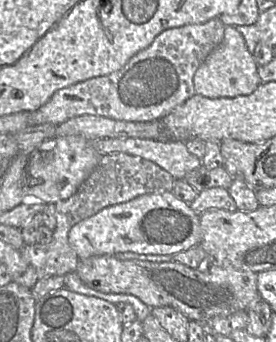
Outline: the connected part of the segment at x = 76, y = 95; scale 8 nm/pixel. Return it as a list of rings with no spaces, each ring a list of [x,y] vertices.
[[[219,18],[202,24],[189,24],[161,32],[144,50],[133,56],[121,69],[106,76],[94,77],[55,92],[39,109],[29,115],[29,125],[59,125],[69,119],[90,115],[127,122],[159,120],[195,93],[193,77],[198,67],[222,42],[225,25]]]

